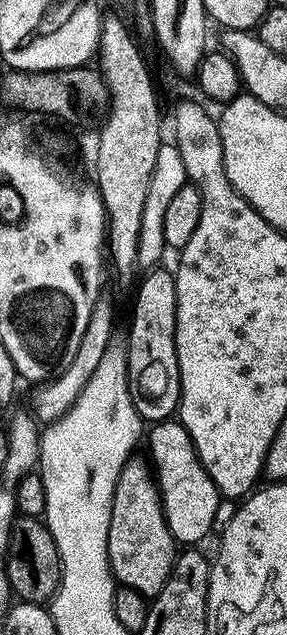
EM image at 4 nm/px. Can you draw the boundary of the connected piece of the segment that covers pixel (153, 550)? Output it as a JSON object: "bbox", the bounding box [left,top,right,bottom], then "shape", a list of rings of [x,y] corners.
{"bbox":[109,459,177,599],"shape":[[[132,459],[121,471],[120,481],[113,499],[113,519],[109,527],[109,563],[110,576],[119,580],[124,589],[137,591],[141,596],[154,599],[171,582],[171,573],[175,570],[177,560],[177,542],[173,531],[169,531],[169,523],[165,519],[163,498],[159,496],[159,486],[156,482],[152,466],[146,460]]]}

